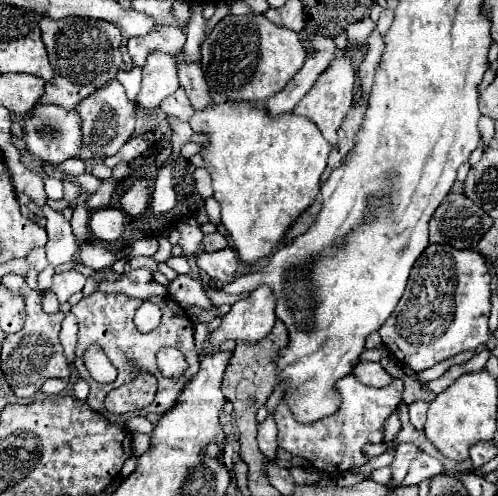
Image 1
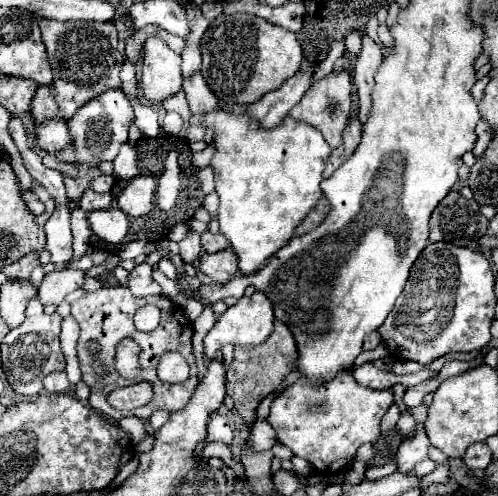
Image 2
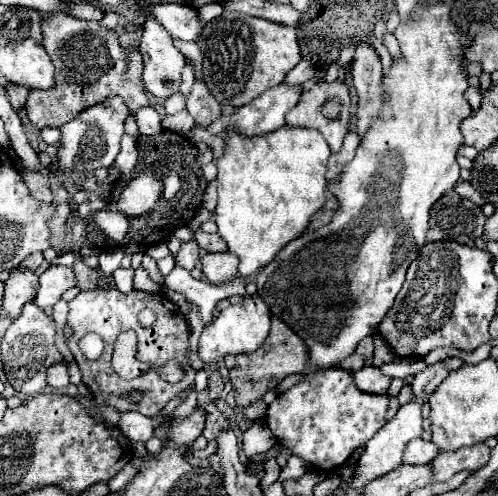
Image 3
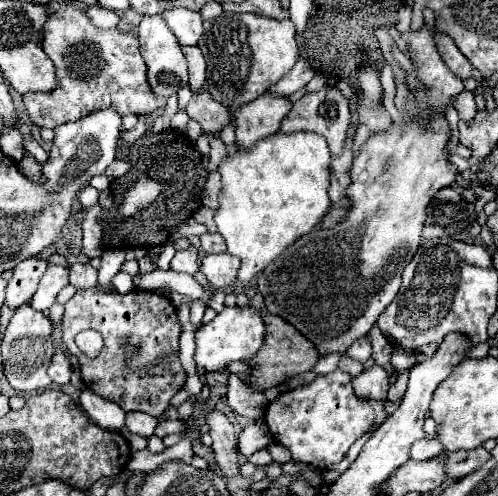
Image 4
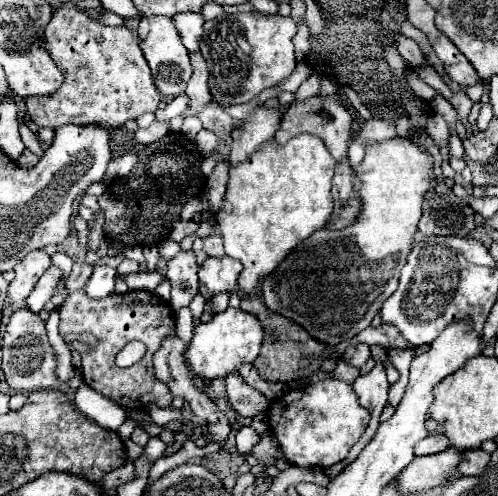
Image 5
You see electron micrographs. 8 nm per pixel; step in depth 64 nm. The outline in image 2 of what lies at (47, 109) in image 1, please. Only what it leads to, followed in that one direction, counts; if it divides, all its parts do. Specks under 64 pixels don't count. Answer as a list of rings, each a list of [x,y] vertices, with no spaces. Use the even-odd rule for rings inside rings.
[[[44,120],[44,124],[34,124],[34,134],[34,148],[44,152],[60,152],[72,146],[68,120]]]

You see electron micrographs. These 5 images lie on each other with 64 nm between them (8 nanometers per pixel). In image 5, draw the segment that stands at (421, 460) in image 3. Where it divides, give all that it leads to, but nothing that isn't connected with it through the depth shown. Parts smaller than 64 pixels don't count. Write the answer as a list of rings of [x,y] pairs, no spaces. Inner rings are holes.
[[[428,434],[424,440],[420,440],[414,448],[414,456],[426,456],[434,452],[442,452],[448,448],[448,438],[442,434]]]

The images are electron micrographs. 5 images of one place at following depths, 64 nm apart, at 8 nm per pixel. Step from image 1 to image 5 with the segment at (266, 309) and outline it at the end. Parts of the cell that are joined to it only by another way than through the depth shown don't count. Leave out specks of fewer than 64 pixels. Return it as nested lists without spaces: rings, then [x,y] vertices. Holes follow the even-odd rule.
[[[226,308],[224,312],[214,314],[210,322],[198,324],[194,328],[194,338],[190,348],[186,350],[186,358],[200,378],[204,380],[224,378],[230,372],[236,372],[240,364],[256,360],[256,356],[260,354],[262,336],[264,336],[264,330],[254,314],[242,312],[236,308]]]

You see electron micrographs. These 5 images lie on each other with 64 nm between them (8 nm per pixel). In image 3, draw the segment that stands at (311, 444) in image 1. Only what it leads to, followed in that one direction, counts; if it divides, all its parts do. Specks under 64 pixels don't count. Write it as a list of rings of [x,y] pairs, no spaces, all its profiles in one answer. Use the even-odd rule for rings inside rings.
[[[342,368],[320,370],[308,374],[302,382],[280,394],[268,406],[266,424],[294,456],[330,472],[342,466],[350,458],[352,450],[364,446],[384,426],[388,398],[388,394],[380,396],[360,392],[352,374]]]

